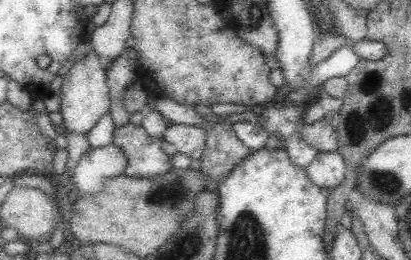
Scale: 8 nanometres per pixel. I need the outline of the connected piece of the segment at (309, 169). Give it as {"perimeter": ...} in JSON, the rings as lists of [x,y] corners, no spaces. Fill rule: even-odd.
{"perimeter":[[[338,151],[320,152],[303,170],[312,183],[323,189],[338,187],[346,177],[346,165]]]}

